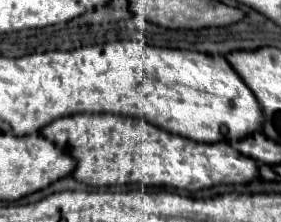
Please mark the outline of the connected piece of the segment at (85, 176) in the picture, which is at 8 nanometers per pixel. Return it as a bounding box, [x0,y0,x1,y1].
[41,115,257,191]

